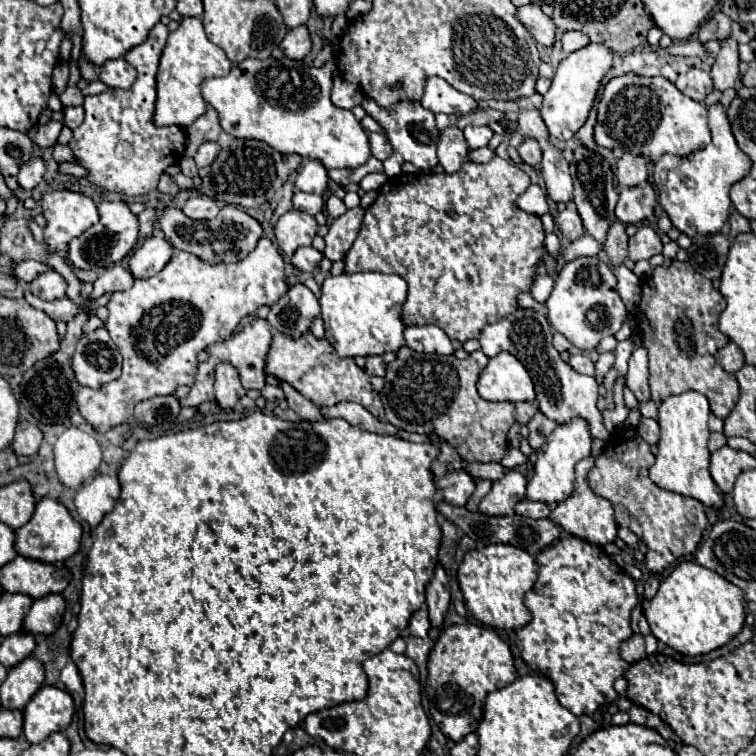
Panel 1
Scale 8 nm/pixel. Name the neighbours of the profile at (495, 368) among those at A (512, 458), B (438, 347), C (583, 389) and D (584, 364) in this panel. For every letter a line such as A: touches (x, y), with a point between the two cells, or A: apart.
A: apart
B: apart
C: touches (523, 366)
D: apart

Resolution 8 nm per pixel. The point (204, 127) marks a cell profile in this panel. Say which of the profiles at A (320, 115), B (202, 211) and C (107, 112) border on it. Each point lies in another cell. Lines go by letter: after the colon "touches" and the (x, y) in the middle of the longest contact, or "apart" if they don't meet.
A: touches (217, 116)
B: apart
C: touches (185, 142)

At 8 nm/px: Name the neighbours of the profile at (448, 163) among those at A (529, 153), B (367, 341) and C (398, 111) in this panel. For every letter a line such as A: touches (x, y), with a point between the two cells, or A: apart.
A: apart
B: apart
C: touches (438, 147)

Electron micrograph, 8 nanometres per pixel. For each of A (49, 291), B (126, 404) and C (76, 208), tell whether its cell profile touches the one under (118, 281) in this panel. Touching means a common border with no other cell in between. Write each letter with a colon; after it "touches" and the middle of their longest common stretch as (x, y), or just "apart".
A: apart
B: touches (124, 290)
C: apart

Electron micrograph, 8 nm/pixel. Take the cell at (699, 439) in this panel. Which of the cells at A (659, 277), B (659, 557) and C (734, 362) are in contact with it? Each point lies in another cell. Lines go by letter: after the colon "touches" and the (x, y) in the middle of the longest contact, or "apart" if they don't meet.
A: touches (687, 391)
B: touches (671, 490)
C: apart

